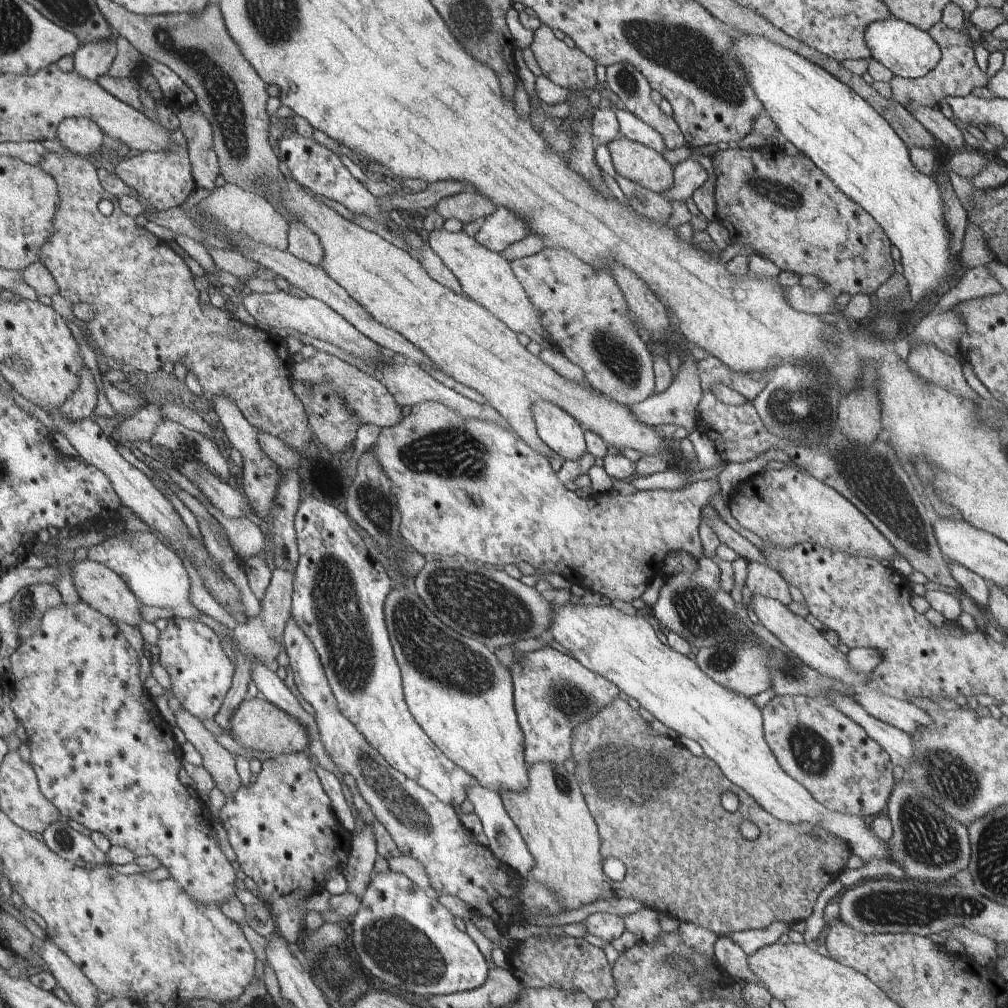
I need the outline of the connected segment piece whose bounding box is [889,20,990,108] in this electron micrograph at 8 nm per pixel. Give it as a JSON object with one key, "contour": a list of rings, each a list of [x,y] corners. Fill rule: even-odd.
{"contour":[[[938,21],[928,32],[941,50],[939,63],[926,76],[905,79],[894,75],[889,82],[892,98],[904,102],[916,102],[918,106],[934,108],[946,97],[967,97],[976,86],[987,86],[989,76],[982,72],[974,59],[974,45],[965,27],[953,29]],[[910,92],[910,94],[908,94]]]}

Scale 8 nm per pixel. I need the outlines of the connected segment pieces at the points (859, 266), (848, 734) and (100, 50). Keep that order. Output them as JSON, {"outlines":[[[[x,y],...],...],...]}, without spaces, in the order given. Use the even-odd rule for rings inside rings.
{"outlines":[[[[770,146],[762,148],[734,148],[714,155],[713,167],[716,174],[715,199],[716,220],[728,222],[734,230],[734,242],[751,246],[778,268],[790,270],[798,276],[812,274],[826,284],[825,291],[833,297],[840,294],[876,294],[894,270],[890,255],[890,239],[883,228],[859,204],[849,199],[806,155],[793,157],[770,152]]],[[[804,695],[774,697],[761,713],[763,734],[776,760],[822,806],[857,817],[884,813],[896,782],[894,764],[859,724],[830,702]]],[[[116,34],[105,41],[92,41],[81,45],[73,54],[73,70],[86,77],[88,80],[96,81],[99,76],[105,75],[110,70],[110,65],[116,56]]]]}

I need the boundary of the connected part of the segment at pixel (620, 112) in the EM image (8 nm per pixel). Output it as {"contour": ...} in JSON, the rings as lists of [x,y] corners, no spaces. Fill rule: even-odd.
{"contour":[[[621,105],[610,108],[613,108],[616,115],[620,137],[645,144],[662,154],[667,149],[662,136],[628,109],[622,108]]]}

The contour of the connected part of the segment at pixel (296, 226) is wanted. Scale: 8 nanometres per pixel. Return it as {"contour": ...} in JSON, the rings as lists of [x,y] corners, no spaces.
{"contour":[[[302,221],[289,223],[289,247],[287,251],[297,259],[313,265],[322,265],[325,258],[324,245],[315,232],[312,232]]]}

